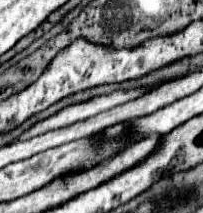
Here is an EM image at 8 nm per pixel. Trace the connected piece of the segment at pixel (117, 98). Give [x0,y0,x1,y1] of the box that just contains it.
[20,88,150,140]

